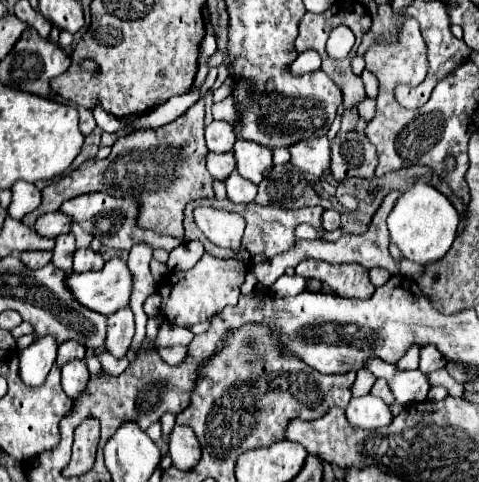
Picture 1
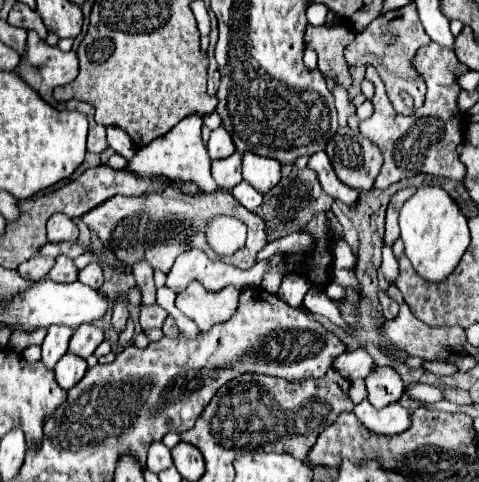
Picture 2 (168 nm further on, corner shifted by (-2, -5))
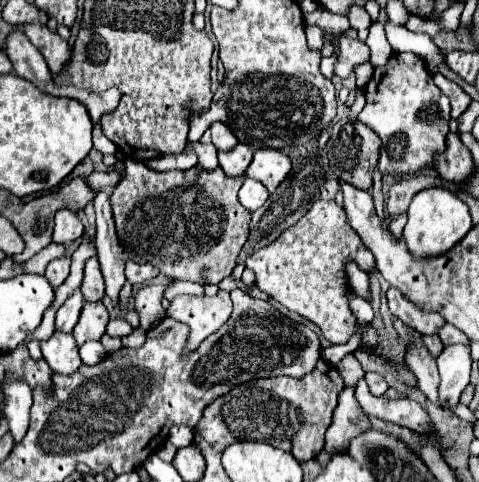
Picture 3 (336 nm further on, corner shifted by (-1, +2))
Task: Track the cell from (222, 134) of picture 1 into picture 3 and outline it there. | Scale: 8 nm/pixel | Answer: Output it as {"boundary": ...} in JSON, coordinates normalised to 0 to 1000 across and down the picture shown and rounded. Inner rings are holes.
{"boundary":[[[445,255],[441,259],[441,280],[445,280],[445,301],[457,313],[478,313],[482,305],[495,301],[495,284],[482,276],[482,268],[474,268],[474,259],[466,255]]]}

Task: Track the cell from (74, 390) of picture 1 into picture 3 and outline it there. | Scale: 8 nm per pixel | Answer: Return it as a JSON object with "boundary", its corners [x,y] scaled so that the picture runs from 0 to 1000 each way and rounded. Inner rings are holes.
{"boundary":[[[115,687],[98,707],[86,707],[90,745],[115,774],[157,774],[169,761],[165,728],[152,691]]]}

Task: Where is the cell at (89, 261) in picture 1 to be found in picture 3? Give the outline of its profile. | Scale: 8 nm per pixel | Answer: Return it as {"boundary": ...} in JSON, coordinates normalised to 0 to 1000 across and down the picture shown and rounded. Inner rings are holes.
{"boundary":[[[194,533],[182,541],[177,550],[177,575],[173,575],[173,591],[169,604],[177,612],[177,624],[211,624],[219,612],[219,587],[215,587],[215,571],[207,558],[207,541]]]}

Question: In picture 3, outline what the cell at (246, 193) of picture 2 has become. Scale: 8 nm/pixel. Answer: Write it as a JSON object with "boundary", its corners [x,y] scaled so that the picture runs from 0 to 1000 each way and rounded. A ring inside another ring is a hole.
{"boundary":[[[511,367],[507,388],[499,396],[499,421],[516,438],[537,438],[557,417],[557,409],[562,409],[562,400],[557,400],[557,392],[549,392],[549,380]]]}

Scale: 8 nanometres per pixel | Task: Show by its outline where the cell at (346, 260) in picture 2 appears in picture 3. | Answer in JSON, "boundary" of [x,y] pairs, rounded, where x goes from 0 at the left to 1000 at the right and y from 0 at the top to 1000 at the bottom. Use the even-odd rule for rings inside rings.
{"boundary":[[[729,541],[729,546],[724,546],[724,575],[729,575],[733,591],[737,591],[737,604],[741,604],[749,616],[758,616],[758,620],[775,624],[770,571],[766,571],[766,566],[758,566],[758,562],[737,546],[737,541]]]}

